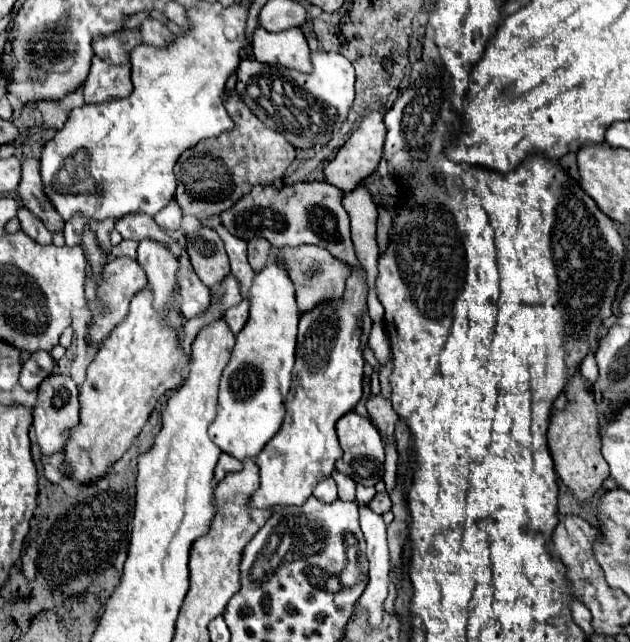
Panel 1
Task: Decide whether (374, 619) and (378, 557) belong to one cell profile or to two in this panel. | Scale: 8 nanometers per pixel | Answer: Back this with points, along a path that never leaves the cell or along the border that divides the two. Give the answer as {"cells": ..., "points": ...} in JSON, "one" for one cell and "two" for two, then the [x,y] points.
{"cells":"one","points":[[374,606]]}

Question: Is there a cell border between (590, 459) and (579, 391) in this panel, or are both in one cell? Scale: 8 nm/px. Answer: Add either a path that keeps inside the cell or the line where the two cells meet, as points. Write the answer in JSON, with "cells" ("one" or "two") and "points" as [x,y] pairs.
{"cells":"one","points":[[593,424]]}

